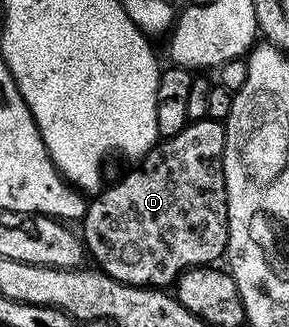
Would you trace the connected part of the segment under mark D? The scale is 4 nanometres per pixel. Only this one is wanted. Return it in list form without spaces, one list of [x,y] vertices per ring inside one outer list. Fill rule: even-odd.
[[[191,120],[180,130],[180,134],[165,137],[160,146],[156,146],[151,152],[141,157],[138,164],[127,176],[122,176],[114,185],[103,187],[86,205],[86,215],[80,221],[80,235],[82,243],[93,263],[104,274],[116,278],[116,282],[124,282],[141,288],[162,288],[170,286],[178,277],[190,268],[205,268],[221,261],[226,255],[226,243],[228,242],[228,210],[226,209],[226,183],[224,182],[224,170],[222,169],[222,155],[224,154],[224,138],[226,137],[226,125],[221,120]]]

